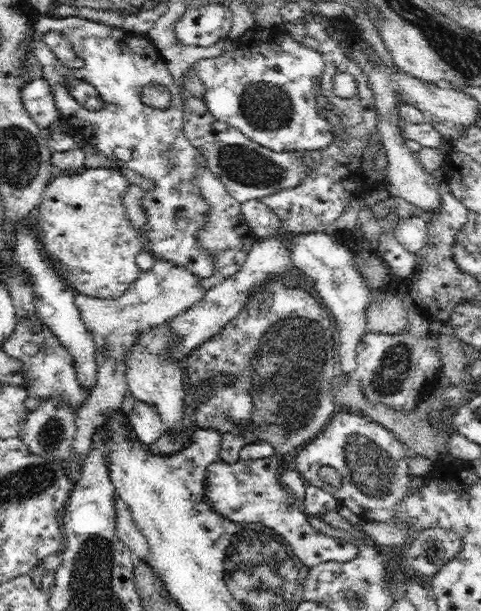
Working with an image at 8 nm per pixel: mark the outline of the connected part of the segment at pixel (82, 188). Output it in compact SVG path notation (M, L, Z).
M86 168L84 172L66 172L50 180L43 193L33 218L40 243L48 259L59 270L62 279L69 284L77 294L96 296L98 298L118 298L136 281L141 269L138 268L136 258L146 249L146 238L142 232L132 225L122 203L124 194L130 186L126 176L115 168Z

